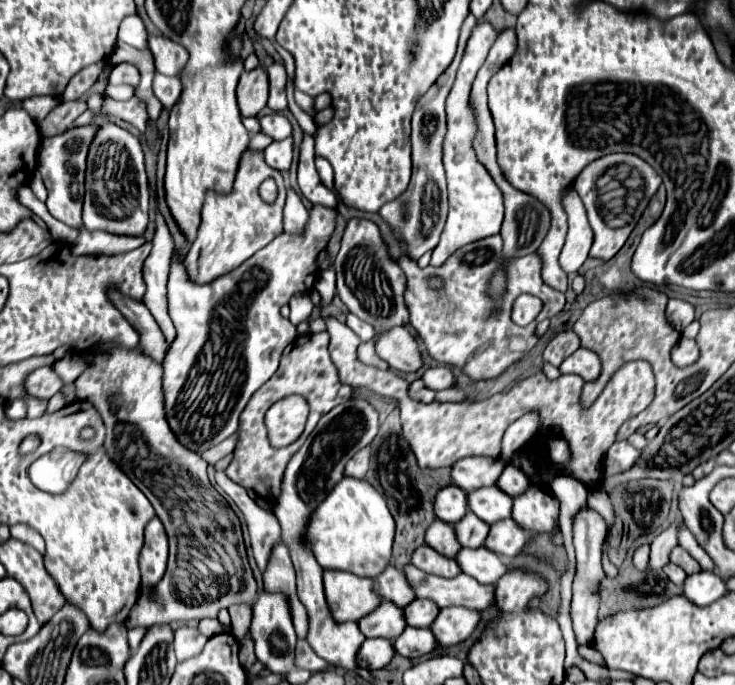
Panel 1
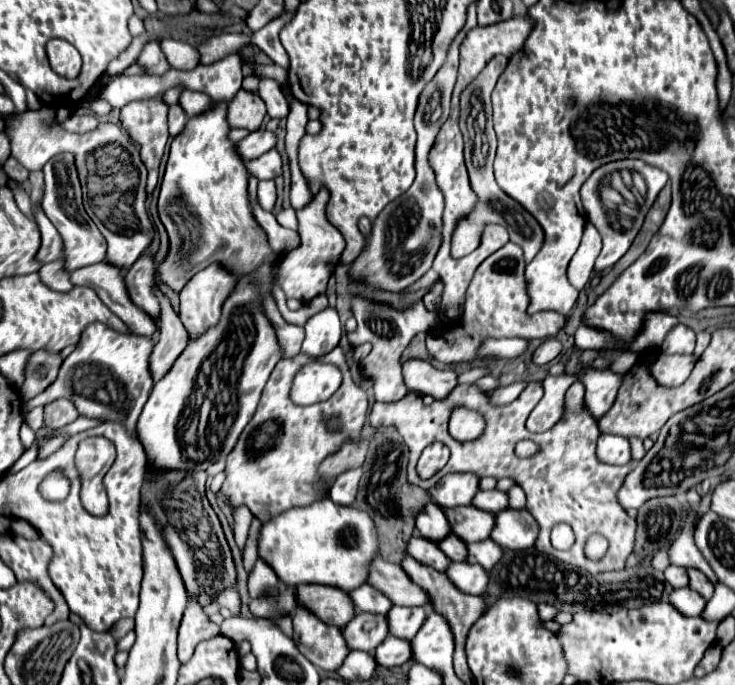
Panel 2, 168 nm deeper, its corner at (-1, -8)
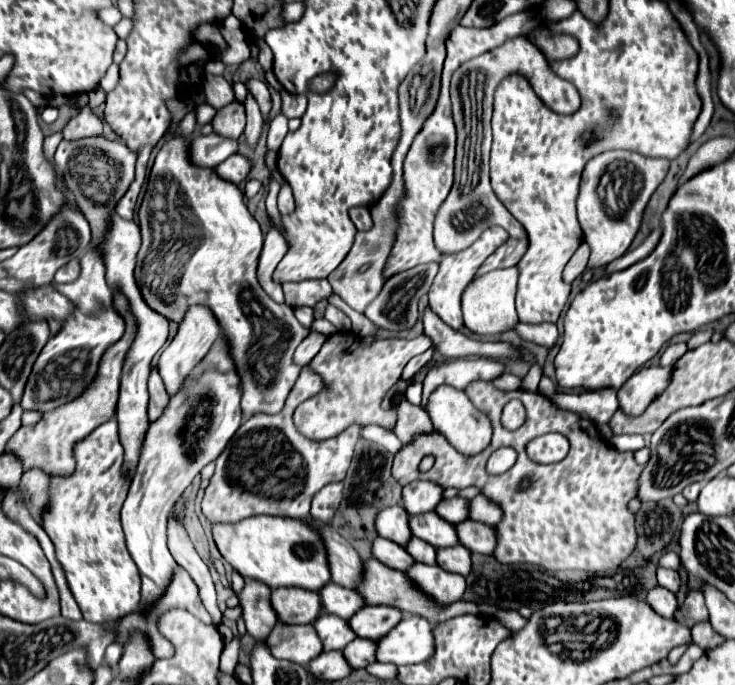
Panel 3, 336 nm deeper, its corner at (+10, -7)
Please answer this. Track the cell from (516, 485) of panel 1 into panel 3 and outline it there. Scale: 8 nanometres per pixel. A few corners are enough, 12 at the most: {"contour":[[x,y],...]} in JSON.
{"contour":[[442,500],[436,508],[444,520],[460,524],[468,518],[468,500]]}

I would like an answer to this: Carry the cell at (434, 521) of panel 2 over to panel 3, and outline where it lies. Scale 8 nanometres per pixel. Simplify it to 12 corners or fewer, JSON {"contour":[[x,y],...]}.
{"contour":[[402,506],[382,510],[376,530],[382,538],[406,544],[408,512]]}

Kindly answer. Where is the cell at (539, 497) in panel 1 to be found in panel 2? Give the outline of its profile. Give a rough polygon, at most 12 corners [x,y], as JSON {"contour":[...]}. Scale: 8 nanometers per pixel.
{"contour":[[519,511],[495,515],[489,537],[503,549],[533,547],[537,533]]}

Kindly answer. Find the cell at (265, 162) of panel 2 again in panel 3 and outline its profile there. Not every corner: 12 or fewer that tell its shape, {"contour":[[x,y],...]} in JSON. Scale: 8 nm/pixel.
{"contour":[[234,154],[216,166],[218,176],[240,184],[252,162]]}

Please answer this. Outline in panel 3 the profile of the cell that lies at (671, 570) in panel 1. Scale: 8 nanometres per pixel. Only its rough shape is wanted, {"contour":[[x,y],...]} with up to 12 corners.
{"contour":[[658,568],[658,584],[678,592],[680,576],[676,570]]}

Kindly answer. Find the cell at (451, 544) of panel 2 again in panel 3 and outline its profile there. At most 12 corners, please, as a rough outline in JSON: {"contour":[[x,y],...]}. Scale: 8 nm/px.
{"contour":[[412,538],[404,548],[416,562],[436,564],[436,548]]}

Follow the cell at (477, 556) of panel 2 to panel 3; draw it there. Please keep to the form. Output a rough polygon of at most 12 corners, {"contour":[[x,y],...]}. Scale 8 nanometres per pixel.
{"contour":[[460,544],[440,548],[438,566],[468,576],[472,552]]}

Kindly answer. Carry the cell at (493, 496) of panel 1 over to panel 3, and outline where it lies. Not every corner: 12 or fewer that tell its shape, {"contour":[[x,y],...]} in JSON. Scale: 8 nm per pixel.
{"contour":[[436,512],[410,516],[414,536],[436,548],[456,546],[456,524]]}

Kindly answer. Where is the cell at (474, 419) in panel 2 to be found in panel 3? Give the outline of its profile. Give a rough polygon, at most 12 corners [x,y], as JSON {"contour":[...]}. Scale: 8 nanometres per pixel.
{"contour":[[440,386],[426,412],[462,454],[490,444],[492,426],[462,390]]}

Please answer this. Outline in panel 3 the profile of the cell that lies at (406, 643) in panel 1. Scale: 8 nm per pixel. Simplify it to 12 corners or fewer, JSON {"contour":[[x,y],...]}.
{"contour":[[356,638],[344,648],[352,668],[376,662],[376,642]]}

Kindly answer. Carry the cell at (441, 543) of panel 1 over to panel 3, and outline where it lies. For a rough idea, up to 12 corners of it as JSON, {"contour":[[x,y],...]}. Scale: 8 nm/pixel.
{"contour":[[374,540],[372,554],[382,564],[406,572],[416,560],[404,546]]}

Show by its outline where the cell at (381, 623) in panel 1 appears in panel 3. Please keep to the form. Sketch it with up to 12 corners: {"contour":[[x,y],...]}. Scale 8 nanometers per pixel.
{"contour":[[326,612],[314,622],[326,652],[358,638],[346,620]]}

